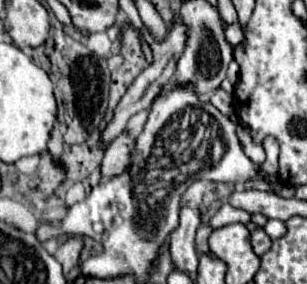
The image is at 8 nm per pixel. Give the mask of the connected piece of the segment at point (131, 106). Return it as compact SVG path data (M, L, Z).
M173 23L173 27L169 29L169 33L167 33L167 37L165 37L163 41L149 41L149 35L145 33L145 39L147 39L147 43L149 43L149 47L151 47L151 51L153 51L153 63L151 63L147 69L141 71L141 75L133 81L133 85L127 89L127 93L125 93L123 99L119 101L113 121L107 125L107 129L105 129L103 135L101 135L101 141L103 141L105 147L107 147L117 135L123 133L123 129L125 129L125 125L127 125L127 119L129 119L133 113L141 111L141 109L149 109L149 107L151 107L151 101L155 99L155 95L163 89L165 83L169 83L169 81L173 79L177 59L181 57L183 47L185 47L185 37L187 37L187 27L181 27L181 23Z

